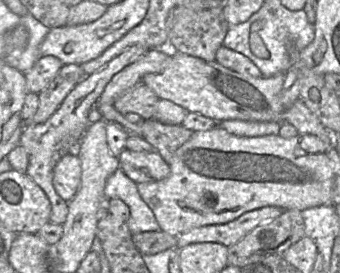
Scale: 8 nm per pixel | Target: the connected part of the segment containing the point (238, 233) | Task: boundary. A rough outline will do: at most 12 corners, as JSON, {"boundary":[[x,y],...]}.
{"boundary":[[266,206],[225,224],[205,225],[177,237],[176,249],[201,242],[226,247],[284,209]]}

